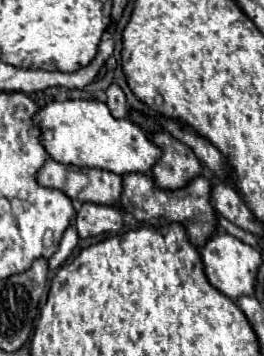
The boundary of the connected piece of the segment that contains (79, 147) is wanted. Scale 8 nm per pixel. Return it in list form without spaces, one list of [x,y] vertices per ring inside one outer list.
[[[64,100],[50,102],[40,108],[36,116],[42,128],[42,144],[50,158],[60,164],[74,164],[86,168],[100,168],[114,174],[148,174],[160,160],[162,150],[150,140],[150,136],[130,120],[118,120],[110,114],[110,108],[100,100]]]

